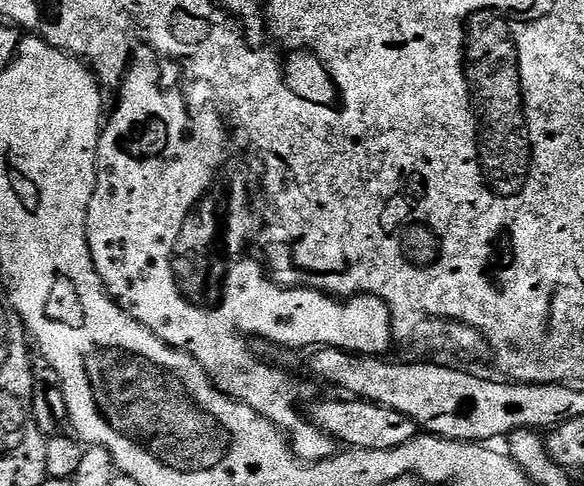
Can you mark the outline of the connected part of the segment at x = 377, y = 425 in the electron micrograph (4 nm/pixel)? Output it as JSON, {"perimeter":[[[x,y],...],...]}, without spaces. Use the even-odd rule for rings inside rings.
{"perimeter":[[[344,399],[348,401],[320,401],[310,412],[310,420],[321,431],[327,433],[333,442],[342,444],[348,449],[393,449],[410,443],[418,435],[418,427],[406,415],[402,415],[393,409],[387,409],[381,405],[375,405],[373,401],[359,399]]]}

